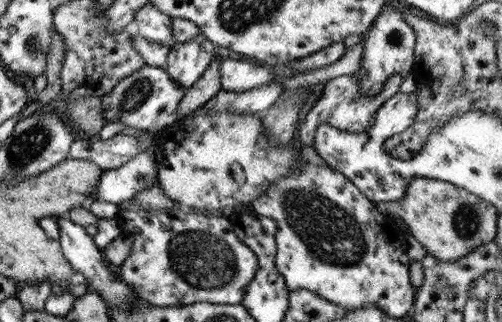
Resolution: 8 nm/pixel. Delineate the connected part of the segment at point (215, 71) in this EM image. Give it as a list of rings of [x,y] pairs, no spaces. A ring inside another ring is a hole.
[[[217,54],[211,67],[185,91],[184,98],[178,104],[177,120],[186,118],[196,107],[206,104],[221,91],[219,68],[222,61],[223,58]]]

